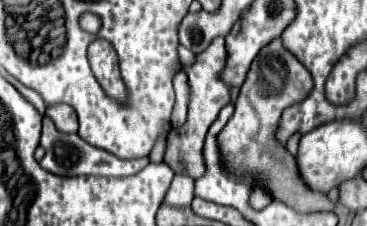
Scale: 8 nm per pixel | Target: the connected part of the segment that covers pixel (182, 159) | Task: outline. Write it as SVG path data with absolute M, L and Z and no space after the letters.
M213 41L203 53L197 55L195 63L189 67L189 85L191 85L191 103L189 103L189 115L187 123L181 127L175 127L169 133L167 151L165 151L165 163L175 171L189 175L193 179L199 179L203 175L203 137L207 135L207 129L217 119L223 105L229 103L229 89L219 81L219 73L225 65L225 41Z

